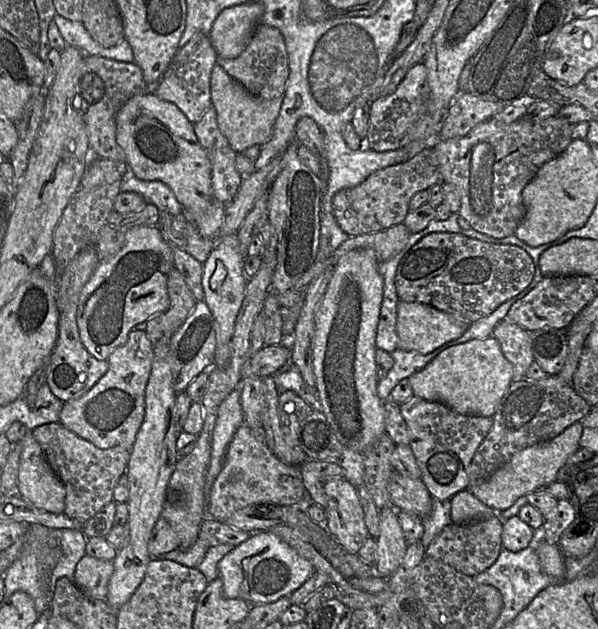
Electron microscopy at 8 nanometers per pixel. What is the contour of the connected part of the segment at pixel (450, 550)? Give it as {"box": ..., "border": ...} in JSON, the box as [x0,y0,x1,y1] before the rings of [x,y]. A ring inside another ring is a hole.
{"box":[425,515,503,577],"border":[[[493,515],[465,524],[451,523],[432,540],[425,550],[425,556],[447,564],[467,576],[474,577],[491,567],[500,555],[503,549],[503,522],[499,515]]]}

